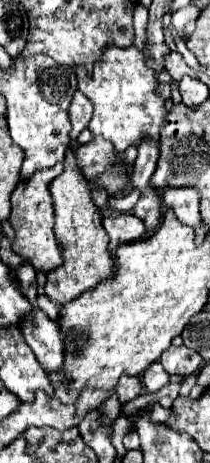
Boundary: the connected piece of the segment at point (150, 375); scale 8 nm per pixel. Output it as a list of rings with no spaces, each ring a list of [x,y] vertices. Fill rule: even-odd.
[[[159,362],[152,363],[143,374],[143,383],[149,393],[155,393],[170,381],[169,374]]]

